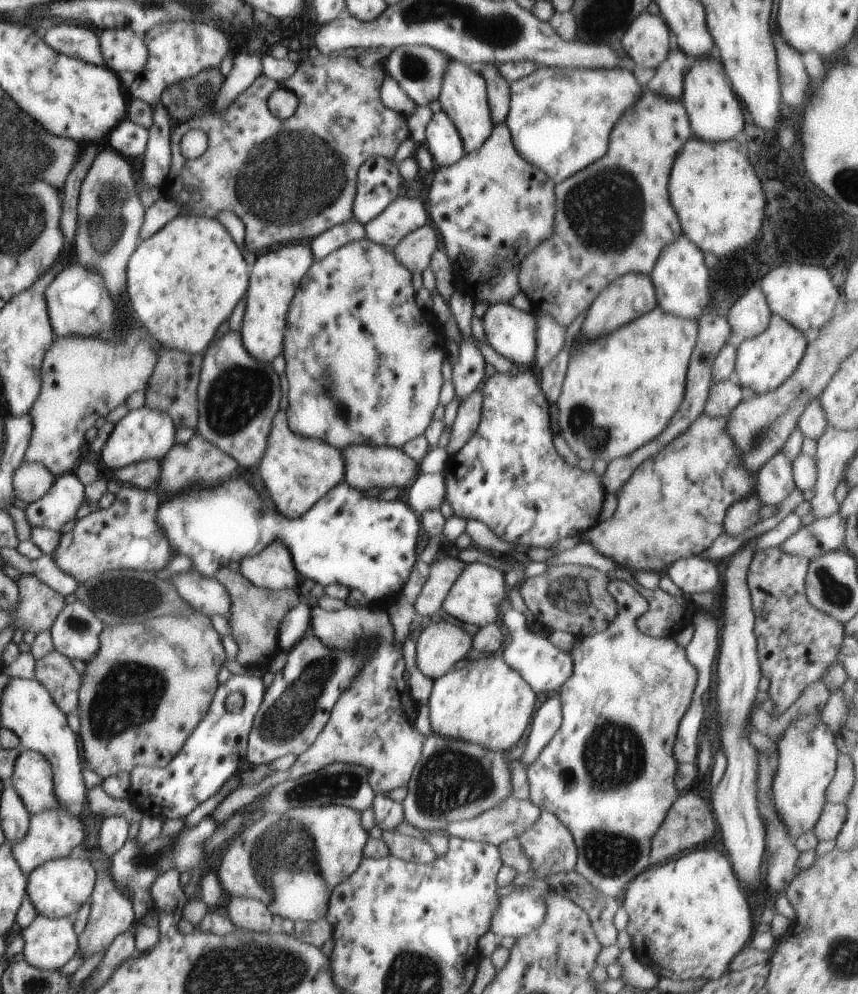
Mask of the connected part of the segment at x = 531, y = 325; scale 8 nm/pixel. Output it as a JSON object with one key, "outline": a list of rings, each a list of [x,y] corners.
{"outline":[[[496,303],[489,306],[481,318],[486,343],[500,356],[521,368],[532,367],[536,350],[536,312],[520,310],[510,303]]]}

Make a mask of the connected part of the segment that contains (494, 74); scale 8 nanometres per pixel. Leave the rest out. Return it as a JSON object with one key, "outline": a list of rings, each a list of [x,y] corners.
{"outline":[[[486,65],[479,73],[485,78],[487,84],[487,101],[494,125],[505,122],[511,99],[509,82],[492,65]]]}

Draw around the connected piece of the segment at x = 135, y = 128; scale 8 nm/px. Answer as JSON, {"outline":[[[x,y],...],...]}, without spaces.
{"outline":[[[127,117],[111,130],[106,144],[128,158],[136,158],[145,153],[149,141],[149,130]]]}

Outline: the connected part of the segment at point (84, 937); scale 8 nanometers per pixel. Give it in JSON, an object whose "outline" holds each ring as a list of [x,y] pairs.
{"outline":[[[110,857],[102,859],[102,866],[97,871],[94,890],[90,896],[91,911],[88,922],[84,931],[77,937],[79,953],[83,960],[90,958],[96,952],[105,952],[119,934],[131,928],[135,920],[133,904],[117,891],[117,884],[110,874],[110,864]]]}

